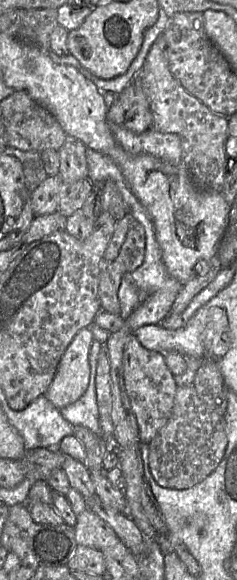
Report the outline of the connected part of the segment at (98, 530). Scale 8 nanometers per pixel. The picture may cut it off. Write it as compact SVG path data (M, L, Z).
M89 508L77 516L73 527L78 545L104 550L119 542L110 525Z

